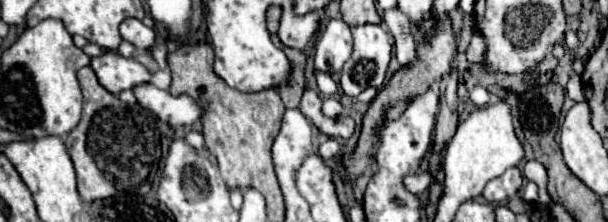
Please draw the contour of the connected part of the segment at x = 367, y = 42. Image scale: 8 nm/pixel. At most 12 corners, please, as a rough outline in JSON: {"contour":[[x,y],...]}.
{"contour":[[380,25],[352,29],[354,53],[342,89],[380,89],[390,39]]}

